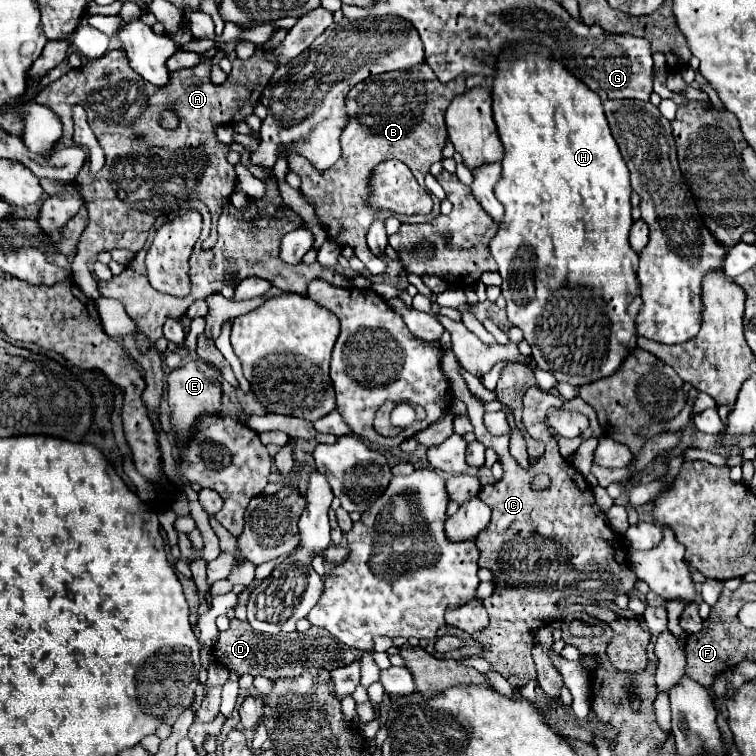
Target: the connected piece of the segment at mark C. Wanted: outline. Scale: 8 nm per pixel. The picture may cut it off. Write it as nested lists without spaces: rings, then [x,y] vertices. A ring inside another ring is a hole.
[[[451,349],[443,351],[441,369],[449,377],[455,397],[467,405],[467,415],[475,427],[473,433],[477,435],[477,441],[505,443],[503,479],[481,487],[479,493],[481,501],[491,507],[493,515],[489,525],[477,535],[475,545],[481,553],[479,567],[493,571],[495,591],[491,597],[483,599],[483,607],[489,613],[489,625],[485,631],[477,631],[473,639],[487,647],[489,653],[485,653],[485,659],[497,673],[501,673],[513,687],[523,687],[537,679],[535,663],[531,659],[533,633],[559,621],[561,613],[555,609],[559,599],[569,595],[583,595],[585,599],[593,601],[613,601],[617,595],[629,595],[635,589],[637,577],[633,577],[633,571],[627,565],[627,549],[623,545],[625,541],[607,527],[605,513],[597,507],[589,483],[571,463],[561,457],[557,441],[547,429],[547,409],[561,407],[561,399],[553,393],[541,391],[539,387],[533,387],[525,393],[523,417],[529,417],[529,425],[539,425],[539,441],[547,445],[545,453],[535,461],[535,471],[527,471],[509,455],[509,435],[505,433],[495,437],[485,429],[483,407],[469,393],[463,377],[459,375],[457,359]],[[537,467],[541,467],[545,473],[551,473],[551,487],[541,493],[529,487],[531,475],[537,473]],[[607,539],[613,539],[613,547]],[[589,577],[597,577],[597,587],[579,587],[579,583]]]

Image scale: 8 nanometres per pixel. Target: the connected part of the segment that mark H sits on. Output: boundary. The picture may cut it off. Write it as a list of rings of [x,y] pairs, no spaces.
[[[529,49],[529,53],[525,53],[525,57],[509,57],[509,53],[505,53],[505,57],[501,57],[501,61],[497,61],[497,65],[493,65],[491,97],[493,97],[495,125],[499,131],[499,139],[505,147],[505,157],[501,161],[503,173],[501,173],[499,183],[495,185],[497,199],[505,207],[505,217],[499,225],[497,235],[489,243],[489,251],[495,257],[495,261],[499,265],[499,273],[503,277],[501,293],[507,301],[509,323],[517,325],[523,331],[525,341],[531,345],[531,351],[533,351],[531,357],[535,359],[535,363],[541,369],[555,375],[557,381],[565,381],[573,387],[589,385],[593,381],[609,377],[613,371],[617,371],[621,367],[621,363],[625,361],[625,357],[629,353],[633,353],[635,341],[637,341],[635,319],[637,319],[637,313],[639,313],[643,301],[639,297],[639,281],[637,281],[639,255],[631,249],[629,239],[627,239],[629,229],[633,225],[631,203],[629,203],[631,185],[629,185],[627,165],[611,135],[609,123],[605,121],[603,101],[587,85],[581,85],[581,81],[577,81],[577,77],[573,77],[573,73],[569,73],[565,69],[565,65],[561,65],[559,61],[553,61],[553,57],[549,57],[549,53],[545,53],[545,49]]]

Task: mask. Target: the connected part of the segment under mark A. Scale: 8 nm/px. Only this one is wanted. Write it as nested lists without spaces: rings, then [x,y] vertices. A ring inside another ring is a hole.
[[[255,49],[247,61],[233,61],[233,69],[221,85],[211,81],[211,63],[211,59],[205,59],[195,67],[173,71],[169,83],[157,87],[129,67],[125,51],[107,51],[103,57],[91,59],[79,69],[71,69],[37,93],[35,103],[53,109],[61,119],[63,135],[57,141],[57,149],[71,147],[71,105],[79,103],[85,107],[91,131],[105,151],[105,165],[95,175],[95,183],[87,175],[87,167],[83,167],[71,183],[89,211],[89,225],[83,231],[79,251],[71,264],[74,283],[88,297],[96,300],[101,296],[97,280],[87,274],[91,262],[101,251],[129,249],[137,253],[143,249],[151,225],[159,215],[159,211],[151,211],[151,199],[179,199],[185,193],[187,197],[195,195],[197,201],[209,207],[213,217],[209,237],[215,239],[207,237],[203,247],[209,249],[217,243],[217,221],[223,205],[229,203],[231,193],[235,191],[237,173],[235,165],[227,161],[229,149],[217,139],[215,127],[235,125],[253,115],[277,63],[269,61],[265,51]],[[167,109],[179,115],[177,129],[165,129],[159,123],[161,113]]]

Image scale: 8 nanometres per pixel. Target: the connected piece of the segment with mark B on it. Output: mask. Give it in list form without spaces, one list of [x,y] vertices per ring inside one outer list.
[[[419,65],[413,73],[405,73],[405,81],[365,79],[357,83],[347,95],[345,111],[349,121],[341,131],[341,157],[333,167],[325,171],[313,169],[313,165],[309,165],[305,157],[287,149],[289,169],[301,177],[301,193],[315,207],[317,221],[325,227],[329,239],[339,247],[349,245],[373,275],[385,271],[385,261],[377,259],[367,247],[365,237],[369,225],[375,219],[381,218],[381,221],[385,221],[391,215],[401,223],[426,223],[440,215],[441,201],[431,195],[434,205],[428,216],[408,216],[389,211],[371,213],[365,207],[365,198],[369,196],[369,188],[366,186],[369,182],[369,173],[371,169],[375,169],[377,163],[385,159],[399,159],[405,165],[409,165],[415,179],[423,185],[429,167],[435,161],[441,161],[441,149],[447,143],[447,129],[443,115],[451,105],[451,101],[455,99],[455,95],[463,93],[465,93],[465,77],[457,77],[445,85],[437,81],[429,65]]]

